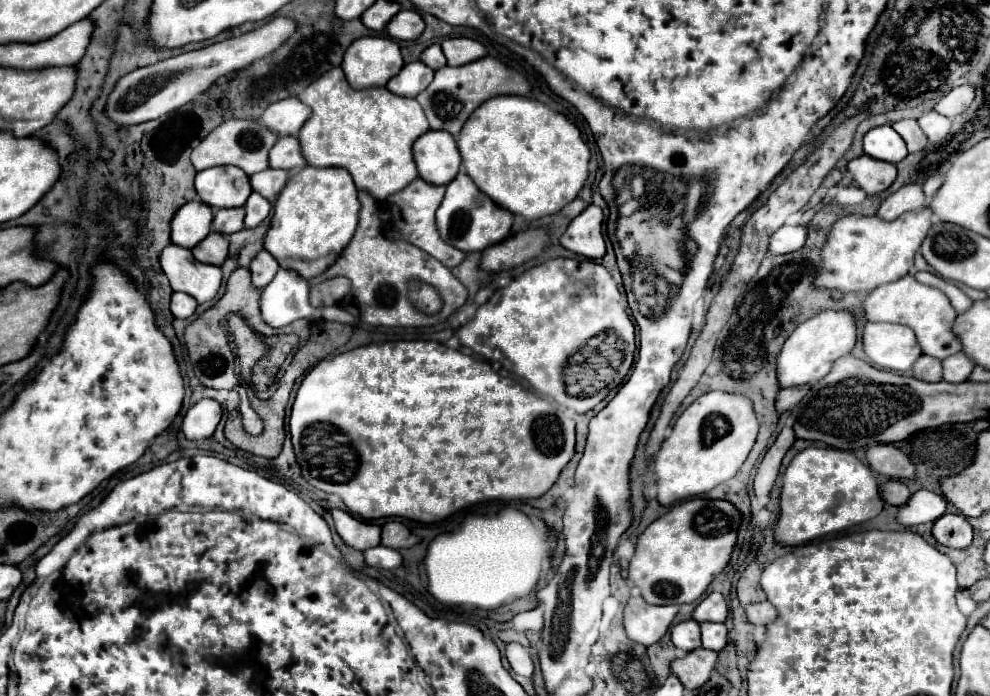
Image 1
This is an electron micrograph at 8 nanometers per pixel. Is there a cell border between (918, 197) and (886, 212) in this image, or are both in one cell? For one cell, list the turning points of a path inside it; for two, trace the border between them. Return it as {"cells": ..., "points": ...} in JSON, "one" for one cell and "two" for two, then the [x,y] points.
{"cells":"one","points":[[902,205]]}

